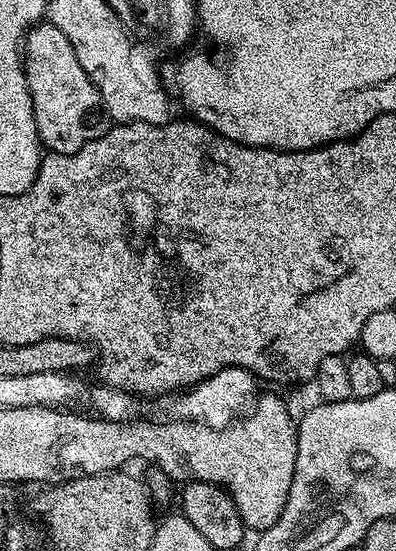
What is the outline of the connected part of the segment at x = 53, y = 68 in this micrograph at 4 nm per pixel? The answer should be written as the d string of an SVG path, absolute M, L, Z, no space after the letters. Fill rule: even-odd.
M48 22L34 24L23 41L23 63L37 132L49 152L64 156L75 154L110 127L99 90L91 78L87 78L87 70L79 66L79 58L75 58L75 50L71 50L71 42L67 42L63 30Z

